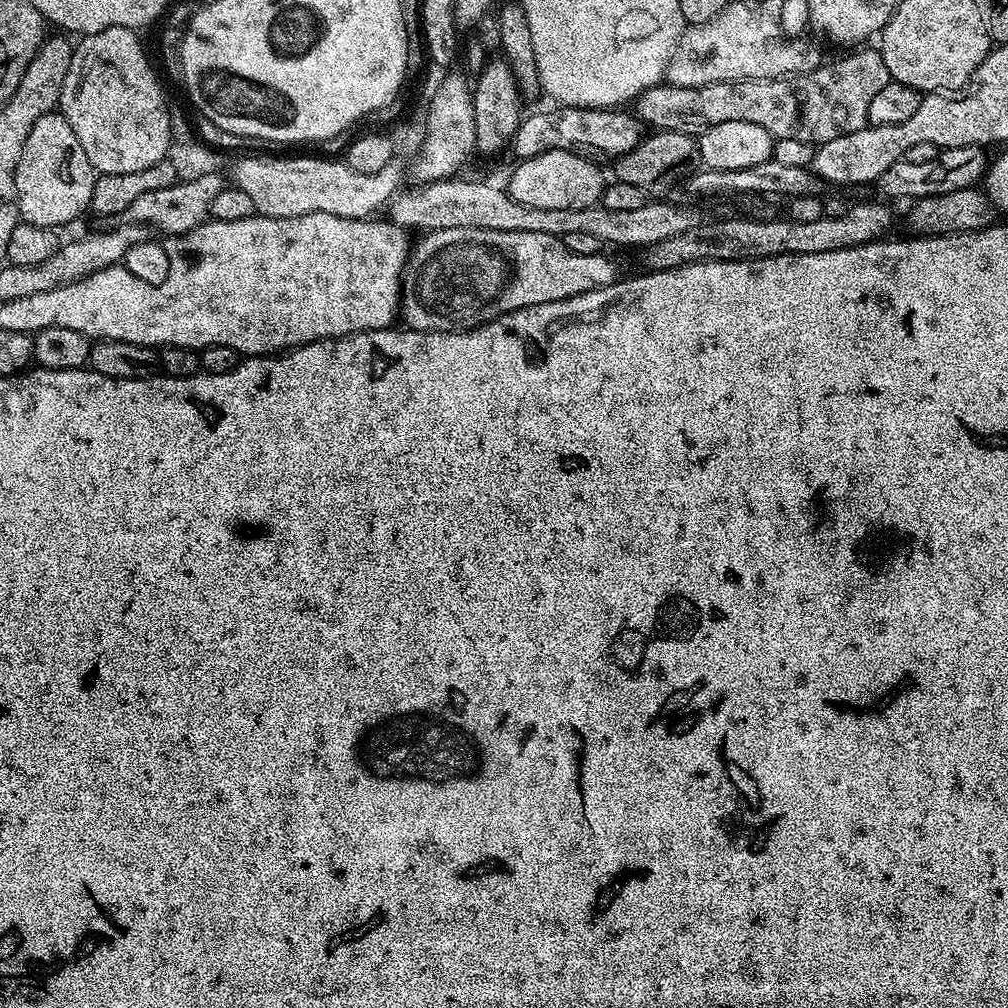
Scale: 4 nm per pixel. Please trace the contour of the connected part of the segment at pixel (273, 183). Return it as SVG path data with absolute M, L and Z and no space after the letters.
M244 154L241 155L241 160L237 162L232 168L232 176L234 179L235 187L241 188L254 198L254 206L257 213L262 216L273 216L274 218L294 218L302 214L314 214L315 212L322 212L324 214L338 214L344 218L358 218L359 220L366 220L377 215L376 212L380 207L387 205L401 191L404 176L406 180L406 164L400 161L400 158L392 159L388 165L383 167L382 170L375 171L374 174L362 174L357 170L352 169L343 159L337 158L335 160L323 160L322 158L286 158L285 156L262 156L259 154Z

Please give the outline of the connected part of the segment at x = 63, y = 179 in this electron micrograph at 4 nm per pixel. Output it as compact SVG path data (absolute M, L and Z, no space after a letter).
M59 111L48 112L38 122L22 146L22 158L18 158L16 171L16 201L23 223L60 230L63 224L76 220L89 211L94 182L98 173L93 168L74 126Z

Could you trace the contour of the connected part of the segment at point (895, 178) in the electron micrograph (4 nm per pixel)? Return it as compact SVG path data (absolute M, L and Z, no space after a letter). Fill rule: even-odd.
M958 146L957 148L942 148L930 162L910 162L903 159L888 167L875 183L877 189L889 201L908 200L915 202L922 198L930 198L938 194L950 194L959 188L970 188L983 181L990 163L985 149L981 146Z

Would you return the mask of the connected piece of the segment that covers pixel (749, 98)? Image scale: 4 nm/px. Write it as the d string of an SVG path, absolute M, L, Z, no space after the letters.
M872 46L851 51L854 53L833 64L821 63L813 72L783 80L731 80L697 88L661 82L636 97L634 115L641 125L649 124L649 129L684 132L687 136L696 136L721 122L754 122L776 140L799 138L819 146L830 142L830 138L869 127L870 101L890 77L882 54L868 47Z

